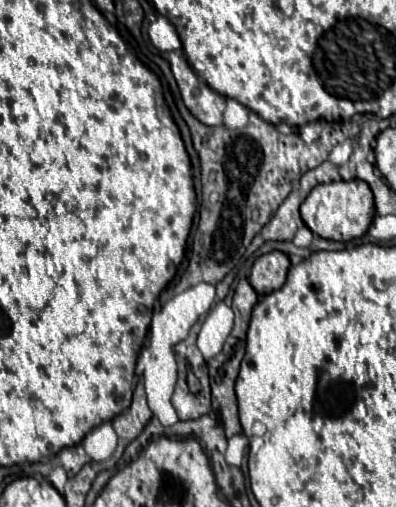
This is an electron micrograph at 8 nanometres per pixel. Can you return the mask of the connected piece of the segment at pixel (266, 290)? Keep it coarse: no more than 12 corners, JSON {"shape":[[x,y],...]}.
{"shape":[[261,255],[249,283],[259,295],[283,287],[289,257]]}

